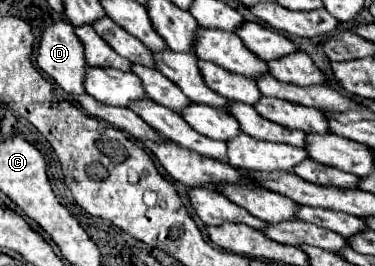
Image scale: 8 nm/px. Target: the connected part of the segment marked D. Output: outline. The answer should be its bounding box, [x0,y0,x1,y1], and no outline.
[36,19,84,93]

